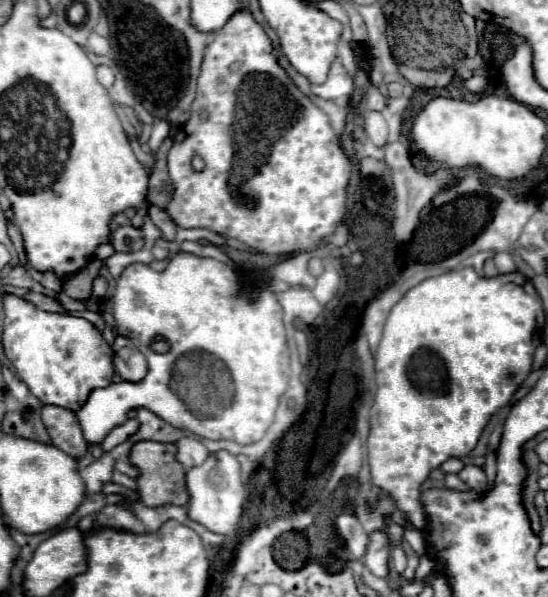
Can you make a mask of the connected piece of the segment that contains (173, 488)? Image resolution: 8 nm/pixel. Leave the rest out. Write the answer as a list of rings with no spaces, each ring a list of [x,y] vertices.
[[[139,441],[131,447],[129,459],[131,465],[139,469],[137,481],[137,493],[139,501],[147,507],[159,507],[159,505],[187,505],[189,493],[185,485],[185,469],[175,459],[177,447],[173,443],[155,443],[155,441]]]

